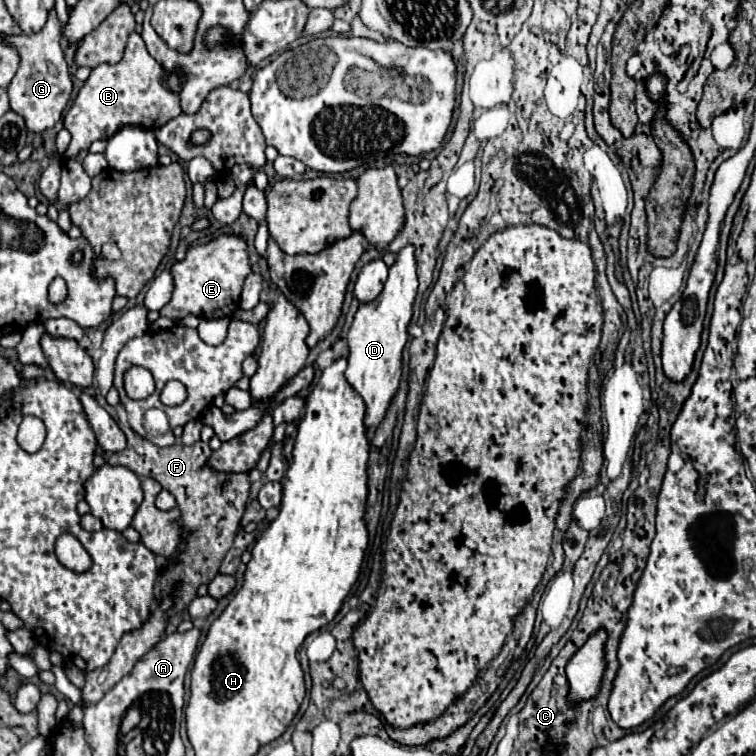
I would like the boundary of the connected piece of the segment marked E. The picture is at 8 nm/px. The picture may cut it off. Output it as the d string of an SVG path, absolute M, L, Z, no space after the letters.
M217 235L213 237L207 245L193 245L187 249L183 261L175 261L171 265L171 275L173 275L173 295L169 303L159 309L159 315L169 317L169 319L183 319L187 315L195 315L199 319L223 319L231 317L233 311L239 307L239 295L245 277L251 273L251 263L247 255L247 243L239 235Z

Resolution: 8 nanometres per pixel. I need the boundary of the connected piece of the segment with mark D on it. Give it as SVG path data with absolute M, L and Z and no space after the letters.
M407 245L395 265L389 269L389 277L385 281L385 287L381 295L371 301L363 303L353 319L353 325L347 333L347 345L349 345L349 357L347 357L347 371L345 379L355 389L355 393L361 395L365 401L365 423L367 423L367 437L373 437L375 429L385 417L385 411L389 409L393 397L399 389L401 379L401 353L407 343L407 325L411 321L411 309L417 295L417 263L413 255L413 245Z

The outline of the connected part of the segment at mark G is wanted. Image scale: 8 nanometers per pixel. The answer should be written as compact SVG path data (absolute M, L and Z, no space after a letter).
M55 11L49 13L49 21L37 35L3 35L3 41L17 49L19 53L19 69L7 89L11 111L19 113L25 119L25 125L33 133L41 133L45 129L51 129L63 115L63 109L71 97L73 81L67 71L67 63L63 59L61 49L61 25L57 21Z

